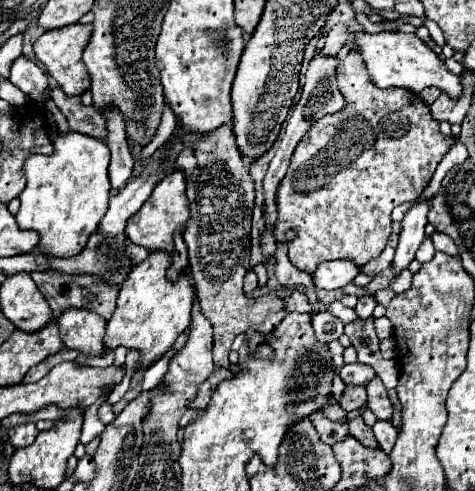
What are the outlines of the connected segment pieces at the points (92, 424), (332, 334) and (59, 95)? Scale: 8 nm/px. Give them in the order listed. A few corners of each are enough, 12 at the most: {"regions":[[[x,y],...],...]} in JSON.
{"regions":[[[109,389],[103,397],[85,409],[79,443],[87,445],[103,433],[105,425],[97,411],[105,403]],[[323,311],[313,315],[317,339],[331,343],[343,335],[343,323]],[[59,87],[51,99],[71,131],[107,143],[105,119]]]}

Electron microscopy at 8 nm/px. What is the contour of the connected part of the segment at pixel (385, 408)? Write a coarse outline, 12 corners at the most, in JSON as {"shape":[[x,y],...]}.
{"shape":[[379,377],[367,385],[369,409],[379,421],[391,421],[393,407]]}

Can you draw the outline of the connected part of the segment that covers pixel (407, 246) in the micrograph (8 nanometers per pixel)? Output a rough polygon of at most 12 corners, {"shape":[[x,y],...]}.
{"shape":[[429,201],[413,205],[399,235],[391,279],[425,239]]}

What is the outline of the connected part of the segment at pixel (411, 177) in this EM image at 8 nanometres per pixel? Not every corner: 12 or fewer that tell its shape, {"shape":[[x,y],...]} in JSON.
{"shape":[[357,49],[277,193],[305,273],[375,259],[455,143]]}

